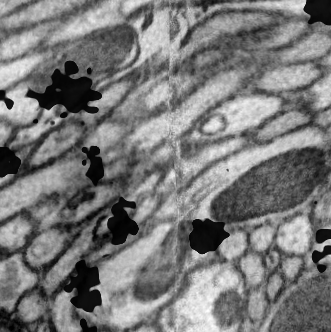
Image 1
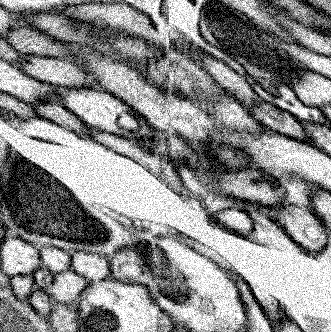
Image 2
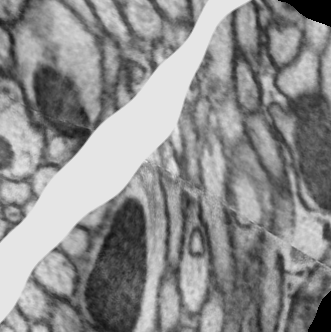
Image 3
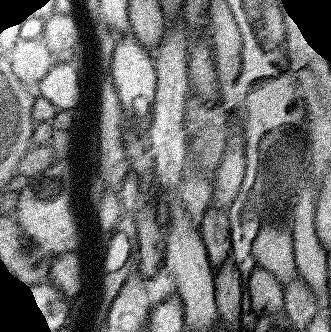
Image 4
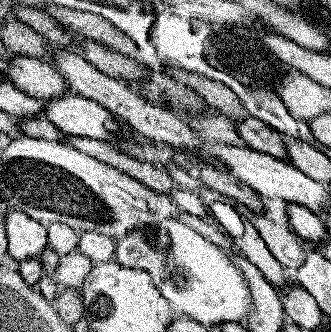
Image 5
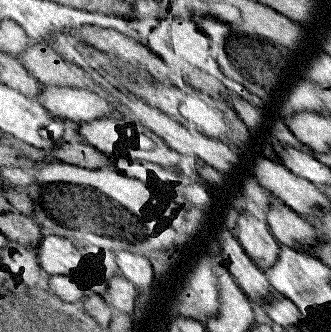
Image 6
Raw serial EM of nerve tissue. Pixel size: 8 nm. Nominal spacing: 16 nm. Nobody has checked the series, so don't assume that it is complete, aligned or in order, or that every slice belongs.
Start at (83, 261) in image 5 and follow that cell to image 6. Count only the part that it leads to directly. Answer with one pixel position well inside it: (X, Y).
(121, 300)

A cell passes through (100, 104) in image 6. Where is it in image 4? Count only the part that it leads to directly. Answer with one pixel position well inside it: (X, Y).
(147, 23)

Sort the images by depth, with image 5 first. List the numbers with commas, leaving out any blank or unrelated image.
5, 4, 2, 1, 3, 6

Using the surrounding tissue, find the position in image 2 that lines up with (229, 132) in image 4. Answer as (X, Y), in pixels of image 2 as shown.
(187, 55)

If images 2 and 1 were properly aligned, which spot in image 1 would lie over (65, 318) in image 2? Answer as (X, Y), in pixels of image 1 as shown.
(255, 301)

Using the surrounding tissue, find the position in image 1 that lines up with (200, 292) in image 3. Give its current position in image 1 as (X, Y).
(255, 102)

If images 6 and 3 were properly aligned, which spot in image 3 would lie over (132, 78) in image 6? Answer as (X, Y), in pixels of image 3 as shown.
(248, 274)

